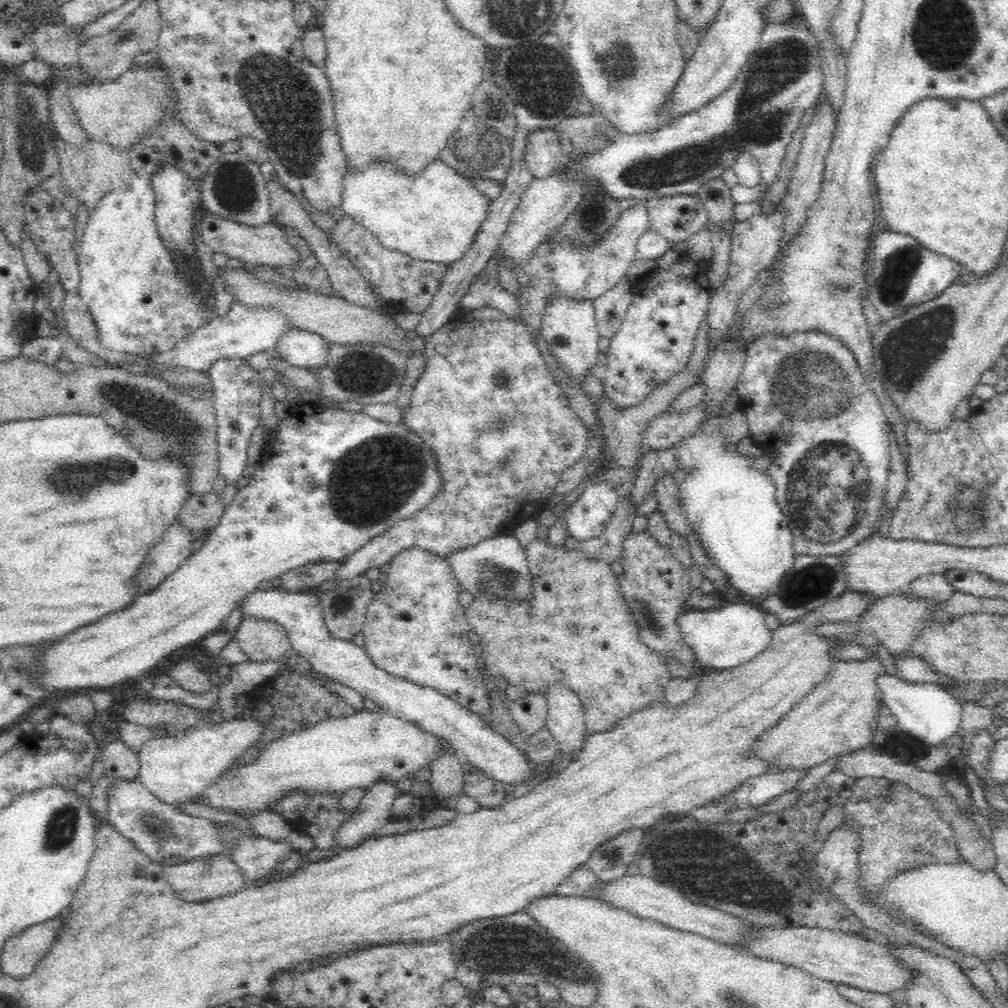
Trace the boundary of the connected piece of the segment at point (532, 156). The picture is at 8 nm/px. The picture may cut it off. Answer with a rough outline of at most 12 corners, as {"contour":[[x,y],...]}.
{"contour":[[548,128],[528,135],[525,163],[533,178],[555,174],[559,135]]}

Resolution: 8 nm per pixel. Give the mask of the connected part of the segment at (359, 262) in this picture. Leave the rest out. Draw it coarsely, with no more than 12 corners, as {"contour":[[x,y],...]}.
{"contour":[[347,215],[328,236],[389,301],[419,313],[448,266],[384,246]]}

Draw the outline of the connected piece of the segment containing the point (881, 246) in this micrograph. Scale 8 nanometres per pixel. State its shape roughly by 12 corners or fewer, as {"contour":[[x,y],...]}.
{"contour":[[912,235],[872,242],[880,322],[950,286],[961,266]]}

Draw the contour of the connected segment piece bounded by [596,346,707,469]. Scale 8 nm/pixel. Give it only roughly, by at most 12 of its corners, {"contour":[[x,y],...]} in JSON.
{"contour":[[700,346],[687,365],[636,406],[600,396],[596,412],[614,459],[632,469],[648,424],[707,368]]}

